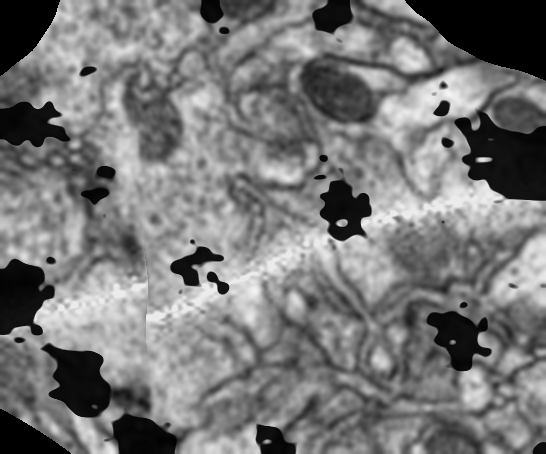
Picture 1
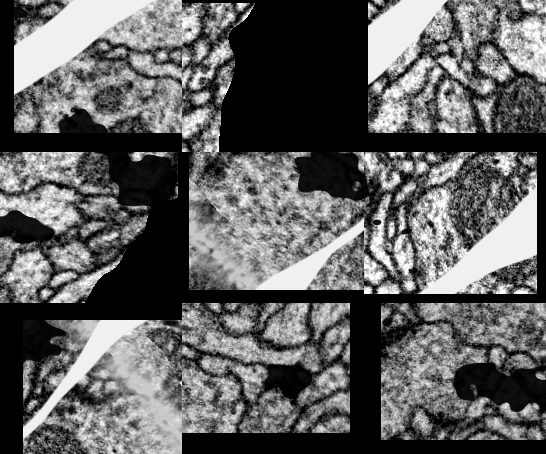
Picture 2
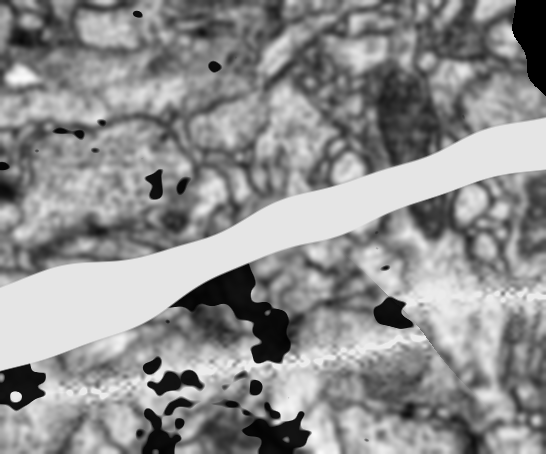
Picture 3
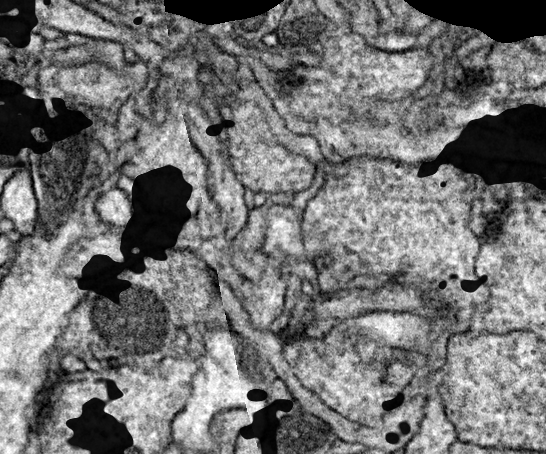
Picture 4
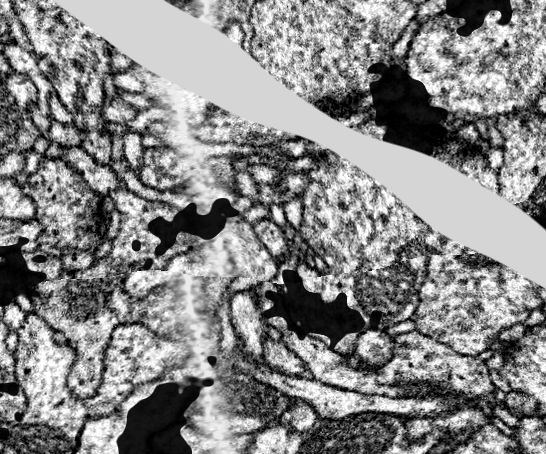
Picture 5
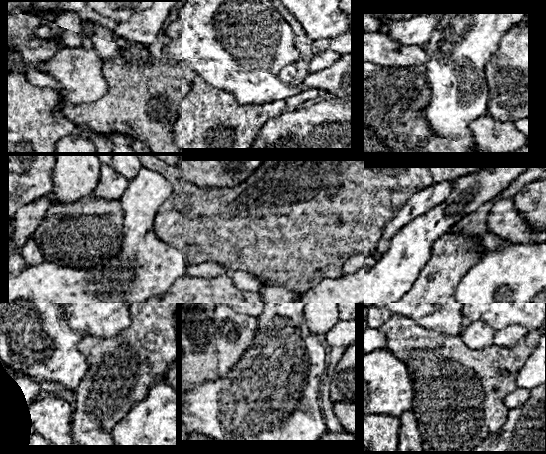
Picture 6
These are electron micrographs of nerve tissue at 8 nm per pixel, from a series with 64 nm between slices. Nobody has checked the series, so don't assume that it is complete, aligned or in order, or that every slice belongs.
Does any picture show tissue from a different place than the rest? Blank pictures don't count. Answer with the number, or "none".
6

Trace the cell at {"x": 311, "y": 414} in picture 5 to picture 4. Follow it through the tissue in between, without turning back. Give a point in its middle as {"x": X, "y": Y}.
{"x": 398, "y": 374}

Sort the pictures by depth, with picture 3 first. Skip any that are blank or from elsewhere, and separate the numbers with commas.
3, 4, 2, 1, 5

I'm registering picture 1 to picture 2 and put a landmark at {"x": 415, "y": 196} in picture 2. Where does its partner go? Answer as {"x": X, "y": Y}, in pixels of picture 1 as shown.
{"x": 367, "y": 296}

